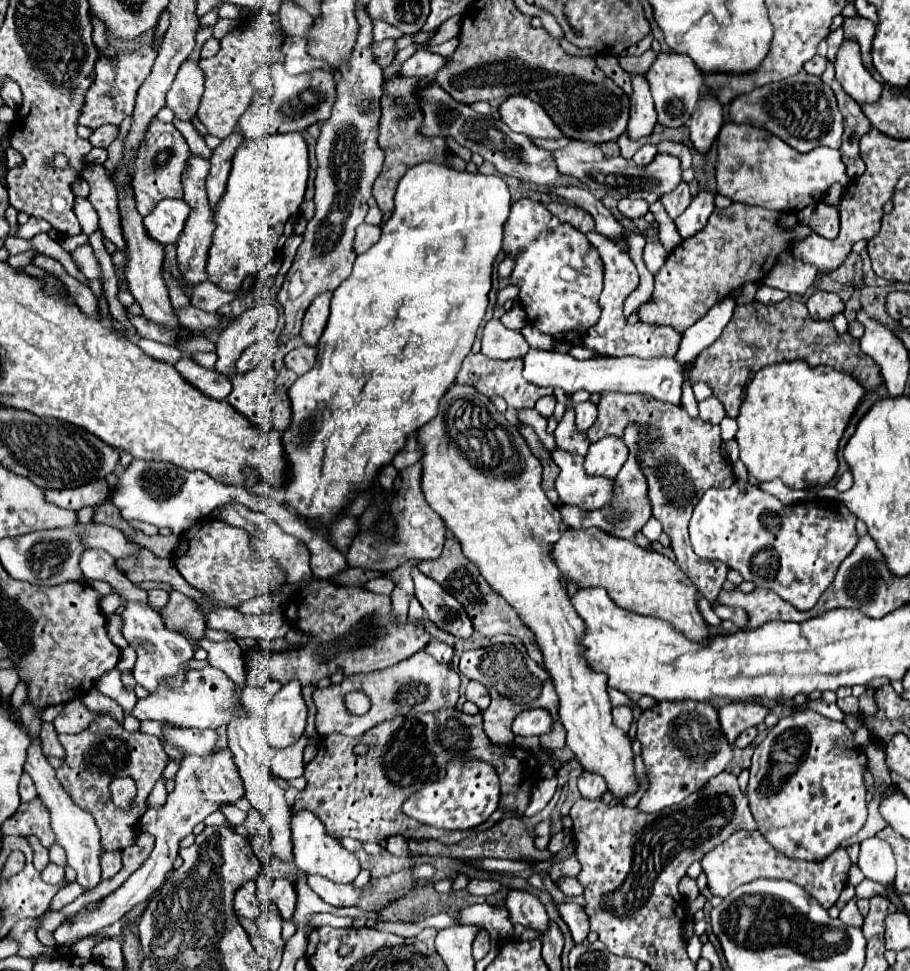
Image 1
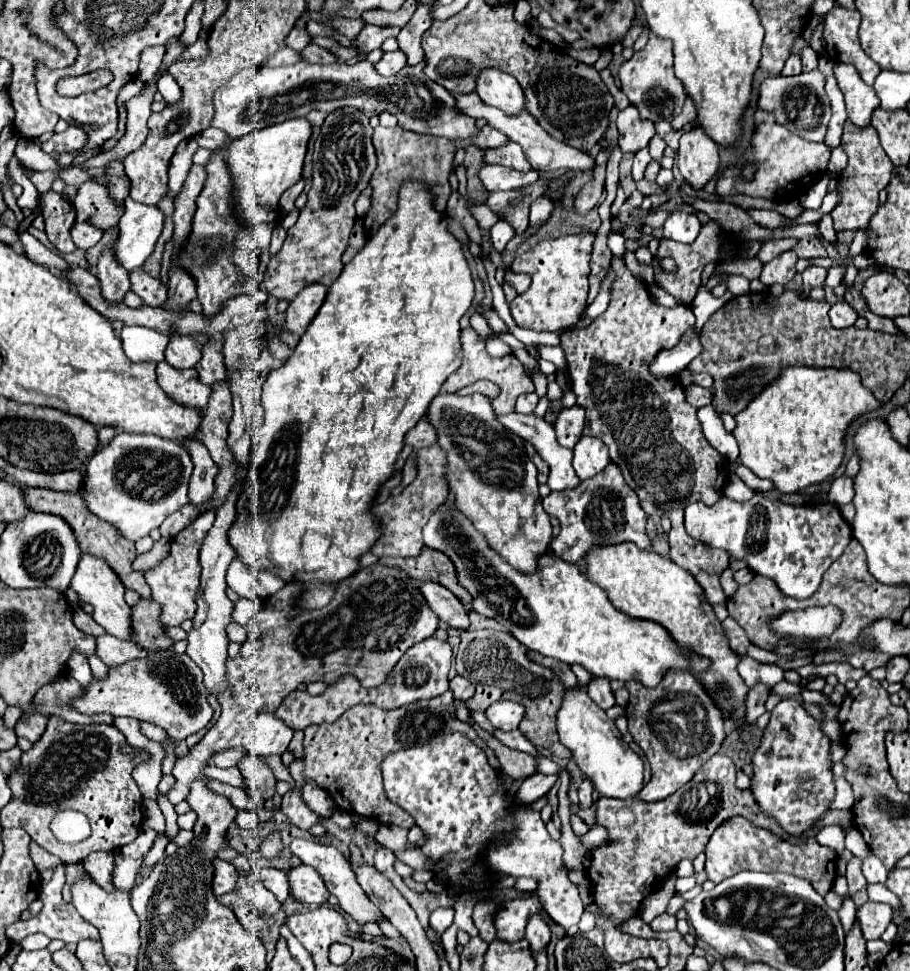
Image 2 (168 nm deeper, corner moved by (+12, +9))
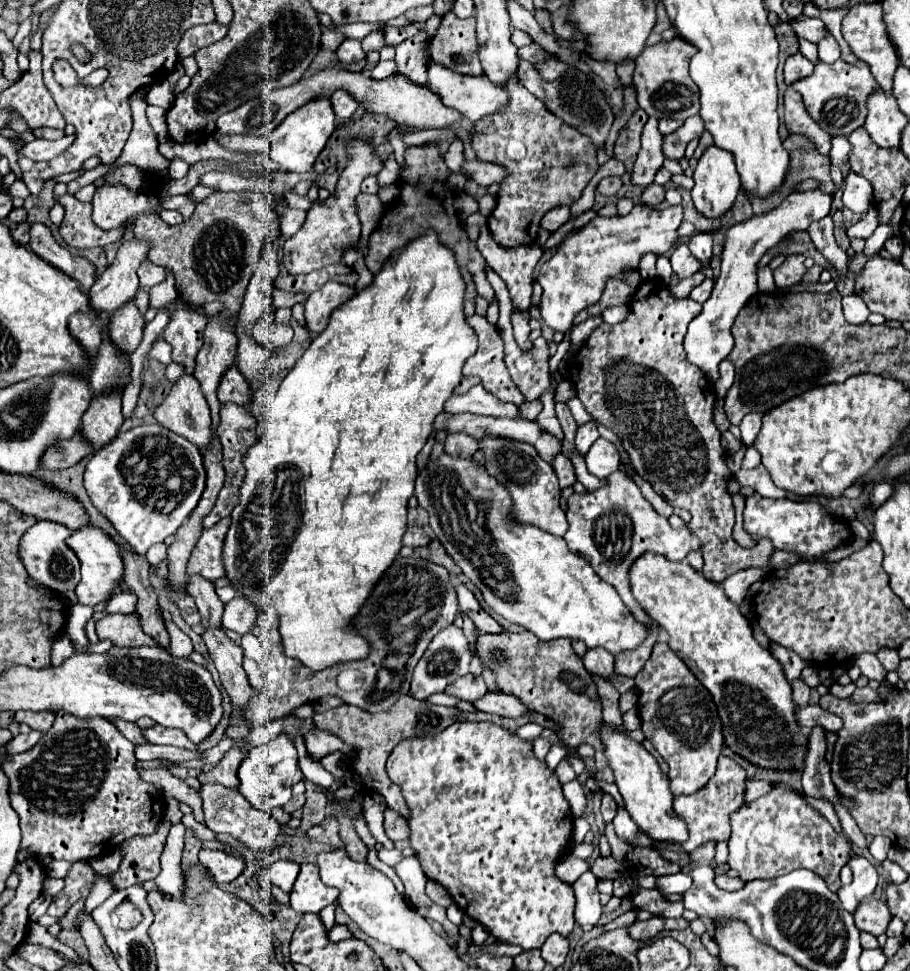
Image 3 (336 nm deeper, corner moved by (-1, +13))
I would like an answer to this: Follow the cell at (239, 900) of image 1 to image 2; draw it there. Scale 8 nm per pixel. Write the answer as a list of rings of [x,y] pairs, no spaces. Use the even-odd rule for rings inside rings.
[[[214,860],[216,872],[214,872],[214,894],[230,894],[236,890],[236,880],[238,880],[238,870],[224,860]]]

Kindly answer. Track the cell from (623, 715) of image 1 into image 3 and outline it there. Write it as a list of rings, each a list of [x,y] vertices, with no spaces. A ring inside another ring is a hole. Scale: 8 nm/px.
[[[589,648],[583,656],[583,664],[591,674],[599,674],[603,678],[613,674],[613,654],[603,648]]]

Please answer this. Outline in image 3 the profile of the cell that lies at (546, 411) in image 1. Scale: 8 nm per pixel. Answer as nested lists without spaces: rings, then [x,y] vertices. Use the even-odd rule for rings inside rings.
[[[533,400],[533,402],[525,402],[525,404],[519,404],[519,416],[525,418],[525,420],[535,420],[541,412],[541,402],[539,400]]]

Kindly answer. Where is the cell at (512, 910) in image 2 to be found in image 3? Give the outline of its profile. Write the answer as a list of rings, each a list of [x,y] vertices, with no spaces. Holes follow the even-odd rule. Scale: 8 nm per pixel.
[[[463,720],[463,722],[451,724],[449,728],[445,728],[443,732],[439,732],[431,738],[407,738],[407,740],[399,742],[387,758],[387,774],[401,788],[403,798],[407,802],[407,808],[409,808],[409,820],[407,820],[409,822],[409,846],[413,848],[417,860],[421,862],[423,874],[429,880],[435,880],[437,884],[441,884],[451,894],[453,902],[469,918],[483,924],[485,930],[489,934],[493,934],[499,942],[517,944],[525,950],[541,948],[543,942],[555,932],[565,936],[565,938],[573,932],[573,928],[575,928],[575,918],[573,918],[575,892],[573,892],[571,884],[561,882],[555,874],[555,866],[567,854],[567,848],[571,844],[573,814],[571,814],[569,802],[563,796],[563,788],[557,780],[557,774],[553,770],[549,770],[545,762],[535,758],[533,740],[523,740],[517,734],[511,734],[507,728],[497,726],[493,722],[467,722],[467,720]]]

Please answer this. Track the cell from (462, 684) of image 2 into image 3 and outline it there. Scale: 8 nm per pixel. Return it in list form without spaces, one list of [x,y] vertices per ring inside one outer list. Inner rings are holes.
[[[467,674],[467,676],[455,680],[453,684],[449,684],[449,686],[445,688],[445,692],[447,692],[449,696],[459,698],[459,700],[473,702],[473,700],[477,700],[479,696],[483,696],[483,694],[487,692],[487,686],[485,686],[485,682],[483,682],[481,676]]]

